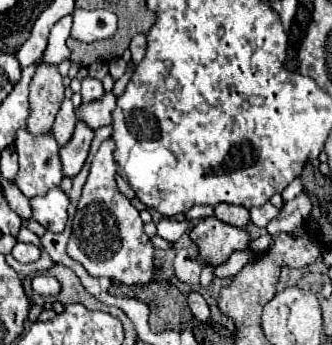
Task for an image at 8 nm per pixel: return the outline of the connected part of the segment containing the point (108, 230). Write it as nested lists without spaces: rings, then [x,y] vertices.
[[[107,139],[99,147],[83,195],[77,205],[77,215],[73,219],[73,233],[67,245],[67,253],[79,261],[93,277],[109,277],[125,285],[145,285],[153,279],[153,259],[155,247],[151,237],[143,229],[139,211],[131,201],[117,189],[117,161],[115,161],[115,141]]]

